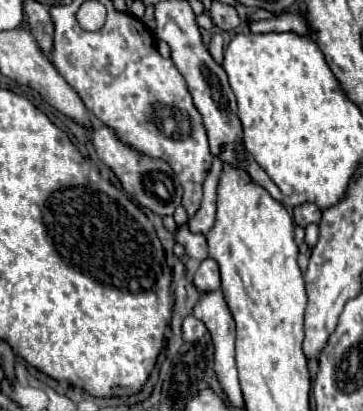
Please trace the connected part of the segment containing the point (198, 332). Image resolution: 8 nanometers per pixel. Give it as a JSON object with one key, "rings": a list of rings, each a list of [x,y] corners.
{"rings":[[[187,316],[183,320],[183,340],[185,342],[193,342],[193,340],[199,340],[203,334],[205,334],[205,324],[201,320],[197,320],[195,316]]]}

